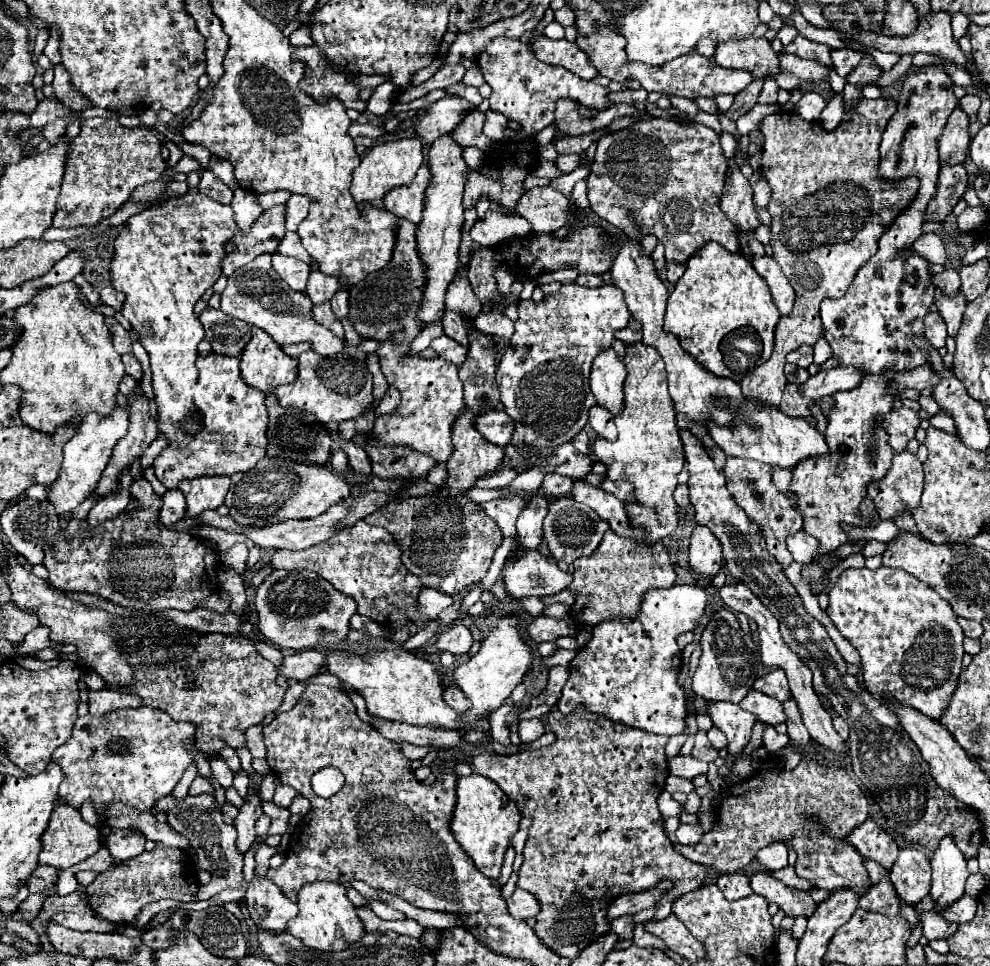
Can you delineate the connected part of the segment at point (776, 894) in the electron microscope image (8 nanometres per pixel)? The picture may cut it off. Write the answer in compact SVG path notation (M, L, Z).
M762 872L752 874L750 884L756 894L778 904L778 908L782 908L788 916L794 916L794 918L796 916L810 916L816 908L816 902L810 898L810 894L790 888L768 874L762 874Z

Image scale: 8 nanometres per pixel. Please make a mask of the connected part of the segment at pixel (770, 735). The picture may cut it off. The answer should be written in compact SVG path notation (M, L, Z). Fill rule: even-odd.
M766 726L766 732L764 732L764 748L770 752L770 754L776 754L780 752L784 746L788 746L788 734L778 734L772 726Z

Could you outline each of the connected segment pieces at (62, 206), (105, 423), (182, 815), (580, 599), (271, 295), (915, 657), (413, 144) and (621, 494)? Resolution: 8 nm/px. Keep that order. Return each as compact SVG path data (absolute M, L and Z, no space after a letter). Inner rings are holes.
M114 118L84 120L82 132L70 144L54 226L94 226L100 218L114 214L136 186L156 180L164 172L166 162L160 156L160 148L162 142L150 128L126 128Z
M136 390L132 394L126 396L126 406L116 406L116 410L112 410L112 416L92 416L92 412L84 418L78 434L64 446L64 462L62 462L62 470L56 478L56 482L52 486L48 486L48 500L52 500L56 512L62 514L70 514L80 502L84 502L92 490L96 488L110 456L112 450L116 446L116 442L126 436L128 432L128 408L132 408L130 400L136 398Z
M210 794L200 796L186 796L184 800L174 800L172 796L166 796L154 804L158 812L168 814L168 824L184 834L190 840L190 846L196 852L196 868L198 870L212 870L212 880L208 886L202 886L198 890L198 900L210 900L214 894L220 892L220 888L242 888L244 886L244 856L236 848L236 828L230 824L224 824L222 812L216 808L216 800Z
M606 532L600 546L588 558L574 562L574 578L568 586L574 592L574 606L570 606L568 618L576 628L596 626L610 618L636 618L640 612L640 600L650 588L674 586L676 574L670 562L668 550L662 542L644 546L634 538L622 538L616 532Z
M268 254L258 256L256 260L228 276L228 286L222 292L220 310L228 316L244 320L246 324L260 326L280 346L310 340L314 344L314 352L318 352L320 356L336 356L344 346L344 338L334 336L328 328L320 326L312 318L312 302L304 296L304 292L288 288L288 284L284 284L280 276L276 276L276 270L272 268Z
M848 568L842 572L834 588L830 590L828 616L842 632L844 638L858 650L862 656L862 672L866 688L872 696L890 696L906 706L920 710L930 718L940 718L942 710L948 706L950 694L956 690L956 680L962 670L962 640L964 632L960 632L960 624L956 622L956 614L950 604L936 596L932 588L924 582L916 580L912 574L900 568Z
M406 138L406 140L394 140L394 142L384 142L376 144L360 162L358 168L354 168L354 180L352 180L352 196L364 208L364 204L372 200L382 200L392 188L410 184L424 162L424 146L420 138Z
M604 478L602 480L602 488L606 490L606 492L610 492L610 494L614 494L618 500L624 500L624 498L632 498L632 484L628 484L628 482L614 482L614 480L608 480L608 478Z

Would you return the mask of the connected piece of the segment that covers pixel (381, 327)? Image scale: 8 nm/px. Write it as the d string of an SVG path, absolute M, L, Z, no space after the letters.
M398 220L396 244L392 260L378 272L368 274L362 282L354 284L350 294L350 314L348 320L362 338L376 342L382 340L408 340L412 342L422 332L422 322L418 320L420 300L424 298L428 266L416 252L416 224L410 220Z

